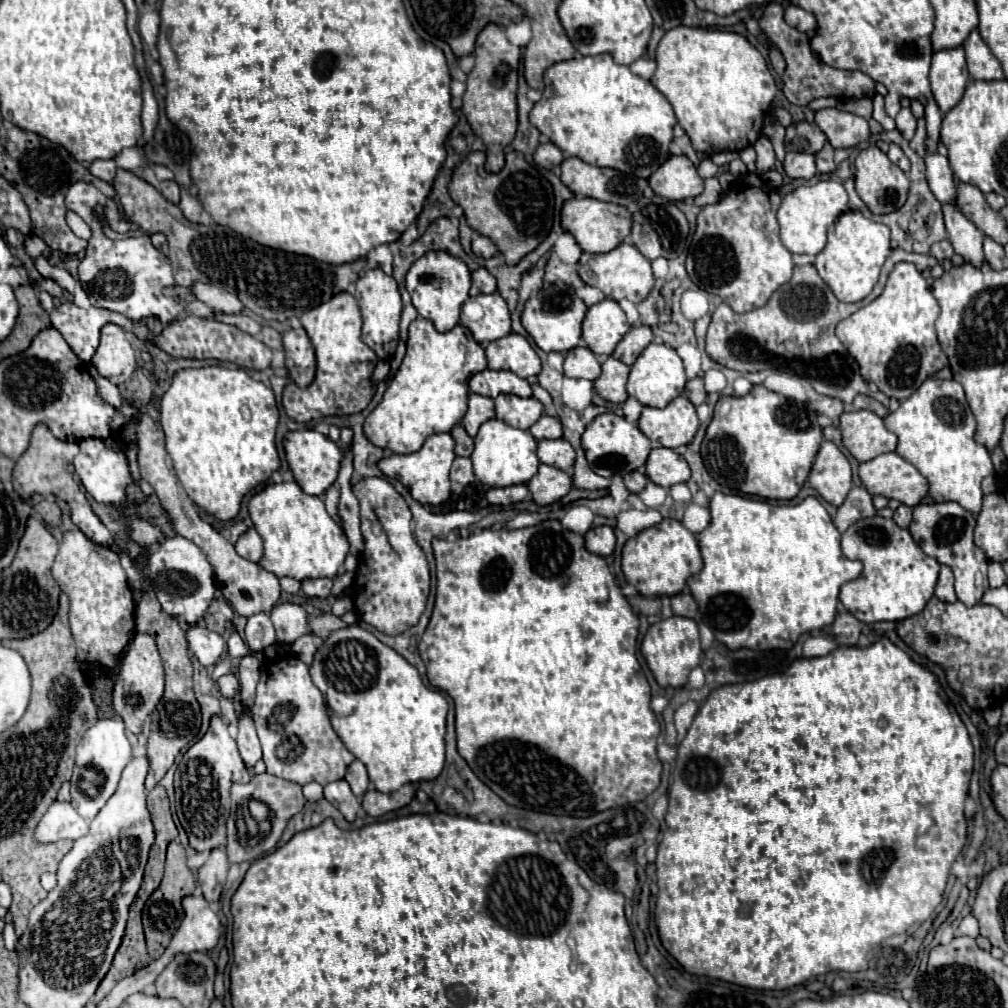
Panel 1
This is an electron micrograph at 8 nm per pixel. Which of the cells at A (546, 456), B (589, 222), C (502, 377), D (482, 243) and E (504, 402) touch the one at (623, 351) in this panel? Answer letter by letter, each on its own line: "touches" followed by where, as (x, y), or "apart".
A: apart
B: apart
C: apart
D: apart
E: apart

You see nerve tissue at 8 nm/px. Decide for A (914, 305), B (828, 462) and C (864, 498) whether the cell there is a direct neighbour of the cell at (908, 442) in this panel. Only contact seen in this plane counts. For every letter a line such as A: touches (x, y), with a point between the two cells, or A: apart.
A: touches (915, 389)
B: apart
C: apart

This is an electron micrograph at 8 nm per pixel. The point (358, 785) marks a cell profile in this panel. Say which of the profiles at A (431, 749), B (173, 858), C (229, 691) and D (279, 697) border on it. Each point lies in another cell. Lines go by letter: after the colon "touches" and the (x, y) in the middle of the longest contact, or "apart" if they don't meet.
A: touches (366, 770)
B: apart
C: apart
D: touches (347, 768)

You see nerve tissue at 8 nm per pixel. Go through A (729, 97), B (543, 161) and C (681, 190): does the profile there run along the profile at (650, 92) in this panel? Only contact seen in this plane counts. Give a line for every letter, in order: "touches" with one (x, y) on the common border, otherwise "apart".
A: touches (667, 100)
B: touches (557, 146)
C: touches (658, 166)

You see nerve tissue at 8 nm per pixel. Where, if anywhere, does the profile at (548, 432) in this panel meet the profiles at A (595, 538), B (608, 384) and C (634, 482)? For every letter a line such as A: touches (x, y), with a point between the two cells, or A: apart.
A: apart
B: apart
C: apart

